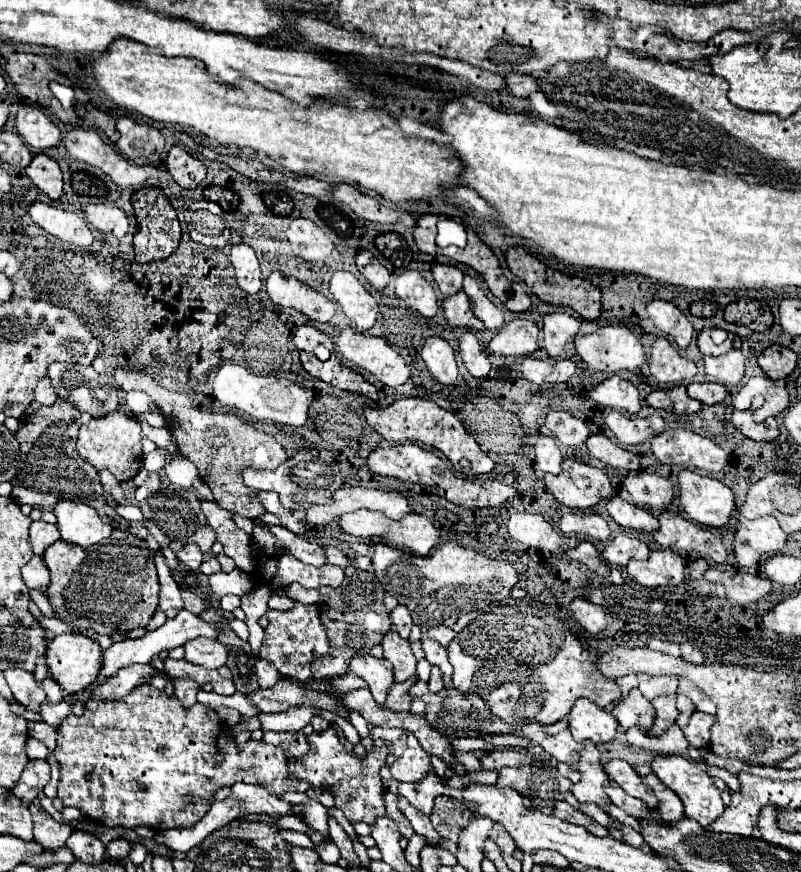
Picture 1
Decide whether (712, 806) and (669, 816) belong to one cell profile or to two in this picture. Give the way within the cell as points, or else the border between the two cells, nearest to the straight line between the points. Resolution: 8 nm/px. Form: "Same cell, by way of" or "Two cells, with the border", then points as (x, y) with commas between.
Two cells, with the border (652, 773), (656, 774), (663, 785), (671, 788), (678, 795), (683, 804), (685, 817)

